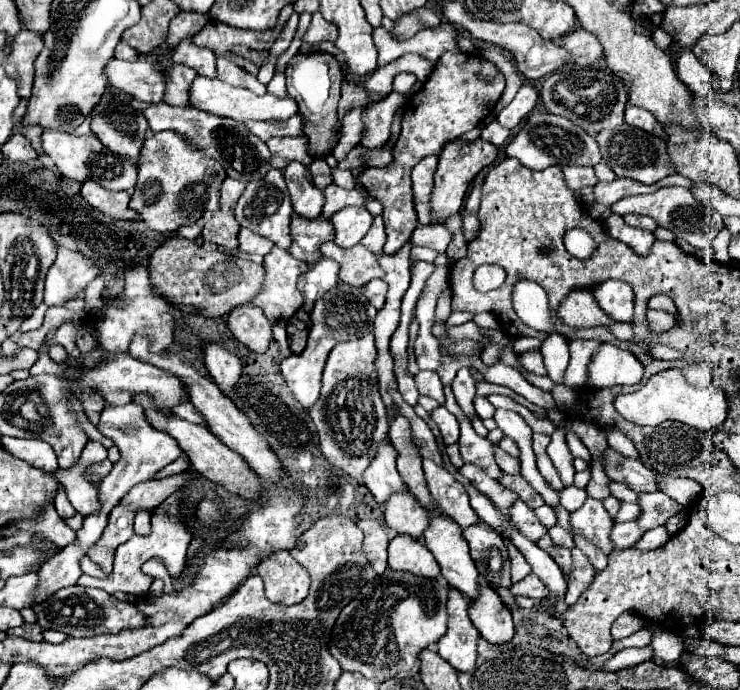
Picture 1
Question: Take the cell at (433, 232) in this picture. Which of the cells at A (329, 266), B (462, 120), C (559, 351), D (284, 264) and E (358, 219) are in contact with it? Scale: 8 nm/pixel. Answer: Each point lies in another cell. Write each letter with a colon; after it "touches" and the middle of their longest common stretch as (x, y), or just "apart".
A: apart
B: touches (412, 233)
C: apart
D: apart
E: apart

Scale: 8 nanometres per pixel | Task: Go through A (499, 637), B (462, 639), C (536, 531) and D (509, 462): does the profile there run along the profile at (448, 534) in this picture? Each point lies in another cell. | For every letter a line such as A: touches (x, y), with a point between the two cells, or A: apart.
A: touches (480, 591)
B: touches (461, 593)
C: apart
D: apart

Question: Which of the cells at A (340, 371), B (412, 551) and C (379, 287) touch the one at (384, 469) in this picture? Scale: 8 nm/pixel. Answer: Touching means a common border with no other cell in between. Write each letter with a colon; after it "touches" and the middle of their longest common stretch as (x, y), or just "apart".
A: touches (372, 461)
B: apart
C: apart

